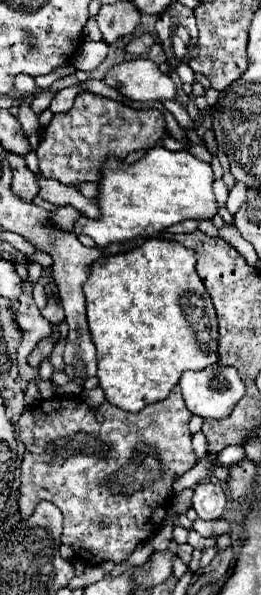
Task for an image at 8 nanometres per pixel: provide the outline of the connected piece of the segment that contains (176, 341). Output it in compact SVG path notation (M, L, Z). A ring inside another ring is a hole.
M149 238L131 252L115 254L115 256L103 256L91 266L91 274L89 274L87 282L83 284L83 292L85 292L85 298L87 298L87 322L89 322L91 340L97 348L97 362L99 362L97 378L99 378L99 386L105 392L105 400L109 404L113 404L121 410L127 410L127 412L139 412L147 404L165 400L171 394L171 390L177 386L177 382L179 382L179 378L185 370L203 370L205 366L211 366L211 364L217 362L217 358L219 358L219 352L217 352L217 346L219 346L217 314L215 314L215 308L213 308L213 302L211 302L207 290L203 288L203 282L199 280L199 276L195 272L195 252L191 252L189 248L183 248L181 244L175 244L175 242Z

